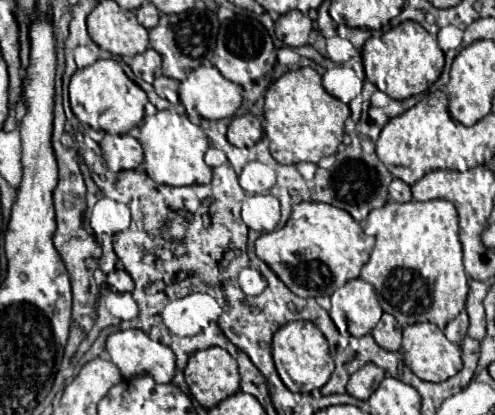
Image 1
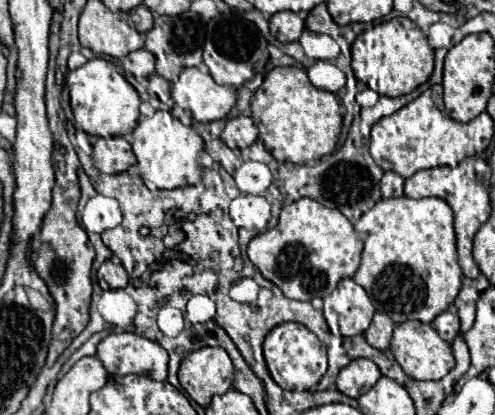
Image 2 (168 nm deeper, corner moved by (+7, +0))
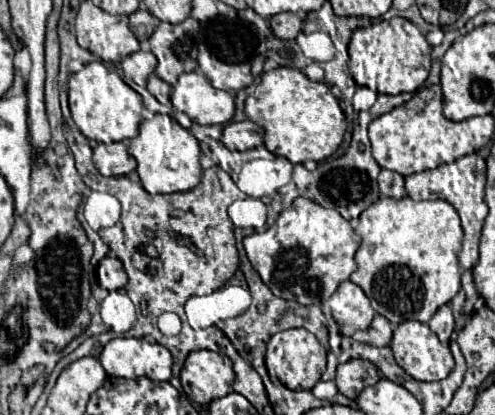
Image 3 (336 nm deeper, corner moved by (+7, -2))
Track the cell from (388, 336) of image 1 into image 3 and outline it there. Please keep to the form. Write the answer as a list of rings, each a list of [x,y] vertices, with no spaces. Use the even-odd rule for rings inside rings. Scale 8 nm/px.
[[[375,314],[371,326],[369,326],[369,344],[371,346],[387,346],[391,342],[391,336],[393,336],[393,324],[381,316],[381,314]]]

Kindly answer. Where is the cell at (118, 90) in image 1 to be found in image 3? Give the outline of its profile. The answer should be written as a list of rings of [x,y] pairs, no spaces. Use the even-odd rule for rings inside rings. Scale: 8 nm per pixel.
[[[99,60],[85,64],[81,72],[69,78],[69,108],[73,122],[83,132],[83,136],[103,144],[135,138],[143,120],[141,96],[131,86],[127,86],[117,72],[107,70]]]

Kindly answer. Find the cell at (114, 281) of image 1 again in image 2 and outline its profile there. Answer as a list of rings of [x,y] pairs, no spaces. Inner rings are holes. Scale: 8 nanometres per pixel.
[[[107,260],[99,270],[97,270],[97,278],[103,290],[115,290],[115,288],[125,288],[129,282],[129,276],[125,272],[125,268],[117,262]]]

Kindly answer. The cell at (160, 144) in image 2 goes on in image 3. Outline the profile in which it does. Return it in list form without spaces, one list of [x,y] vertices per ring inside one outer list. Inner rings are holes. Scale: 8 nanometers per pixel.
[[[155,114],[153,120],[143,120],[139,134],[129,144],[129,154],[137,160],[137,174],[143,188],[149,194],[173,194],[193,190],[201,182],[201,164],[199,164],[199,142],[197,138],[179,126],[179,122],[167,114]]]

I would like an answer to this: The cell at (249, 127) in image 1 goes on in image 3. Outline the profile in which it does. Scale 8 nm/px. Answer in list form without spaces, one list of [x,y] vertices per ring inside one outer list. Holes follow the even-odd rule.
[[[243,120],[243,122],[229,122],[223,128],[223,136],[221,142],[229,148],[229,150],[251,150],[257,148],[259,144],[263,144],[263,130],[261,126],[257,126],[251,120]]]

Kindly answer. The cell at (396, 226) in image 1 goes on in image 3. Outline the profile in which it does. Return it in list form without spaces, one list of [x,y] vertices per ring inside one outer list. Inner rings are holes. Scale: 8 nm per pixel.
[[[409,196],[401,200],[379,198],[359,216],[355,232],[361,236],[361,246],[355,254],[357,270],[351,274],[351,282],[355,282],[365,292],[365,296],[371,300],[373,310],[385,316],[391,324],[399,324],[405,320],[429,322],[437,308],[447,304],[459,292],[461,268],[457,256],[461,252],[463,228],[457,210],[449,202],[445,200],[415,202]]]

